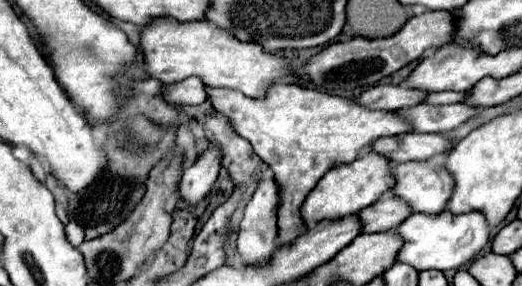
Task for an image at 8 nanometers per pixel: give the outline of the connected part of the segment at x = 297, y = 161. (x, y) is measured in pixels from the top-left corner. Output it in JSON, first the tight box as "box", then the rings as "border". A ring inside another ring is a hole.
{"box":[205,83,411,245],"border":[[[271,83],[267,87],[265,97],[261,99],[251,99],[245,97],[243,93],[235,91],[235,89],[225,89],[225,87],[205,87],[207,91],[207,101],[211,103],[211,107],[225,115],[233,129],[247,139],[255,153],[273,169],[275,173],[275,181],[281,187],[281,203],[279,203],[279,239],[283,245],[291,243],[295,237],[299,237],[307,227],[301,221],[299,215],[299,207],[303,203],[303,199],[307,197],[307,193],[311,191],[311,187],[315,187],[315,183],[335,165],[341,163],[351,163],[359,157],[361,149],[367,149],[371,145],[371,141],[379,139],[379,137],[387,137],[387,135],[399,135],[403,131],[411,131],[411,125],[389,111],[371,111],[367,107],[359,107],[353,99],[343,99],[337,95],[329,95],[329,93],[321,93],[315,89],[307,89],[301,85],[287,85],[287,83]]]}

